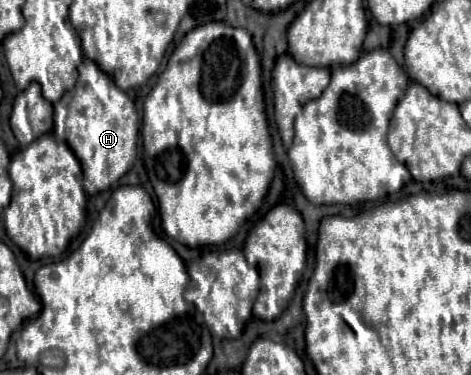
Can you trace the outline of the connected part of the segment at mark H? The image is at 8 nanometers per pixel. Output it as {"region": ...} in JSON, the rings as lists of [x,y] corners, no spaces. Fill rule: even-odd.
{"region":[[[84,59],[78,67],[78,81],[72,91],[66,91],[54,104],[54,137],[58,141],[68,141],[70,149],[80,161],[84,171],[84,191],[88,195],[96,195],[112,187],[134,163],[136,143],[138,143],[139,117],[132,99],[114,85],[114,81],[90,59]]]}

